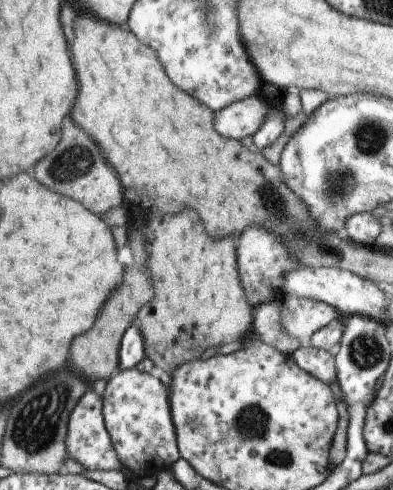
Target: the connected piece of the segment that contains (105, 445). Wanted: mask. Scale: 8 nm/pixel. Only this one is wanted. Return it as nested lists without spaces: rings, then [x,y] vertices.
[[[91,386],[70,413],[65,448],[67,457],[74,459],[76,463],[80,463],[88,471],[90,469],[104,469],[106,471],[114,469],[114,471],[121,470],[124,472],[103,420],[103,397]]]

